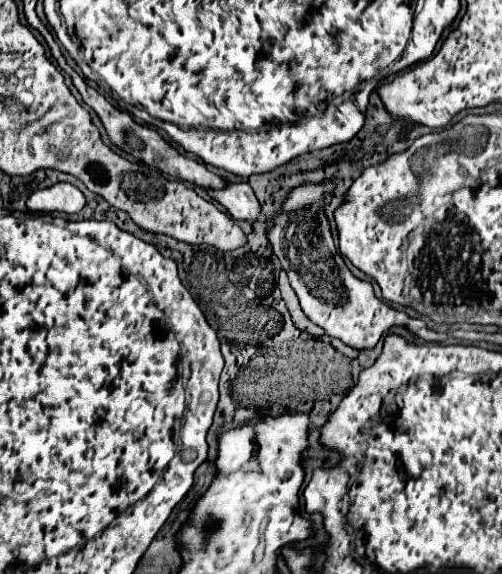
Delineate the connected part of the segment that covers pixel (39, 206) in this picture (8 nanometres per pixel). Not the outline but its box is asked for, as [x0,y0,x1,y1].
[27,182,85,214]

